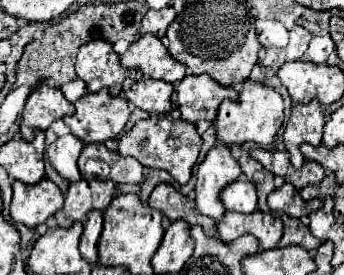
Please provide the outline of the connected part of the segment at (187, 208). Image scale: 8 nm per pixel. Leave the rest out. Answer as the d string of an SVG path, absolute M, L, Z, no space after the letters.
M159 184L159 186L153 188L153 192L149 196L149 206L159 210L171 222L173 220L185 220L191 226L199 224L205 230L205 234L209 234L209 236L215 234L215 220L205 216L205 214L201 214L195 208L193 200L185 198L181 192L177 192L169 184Z

